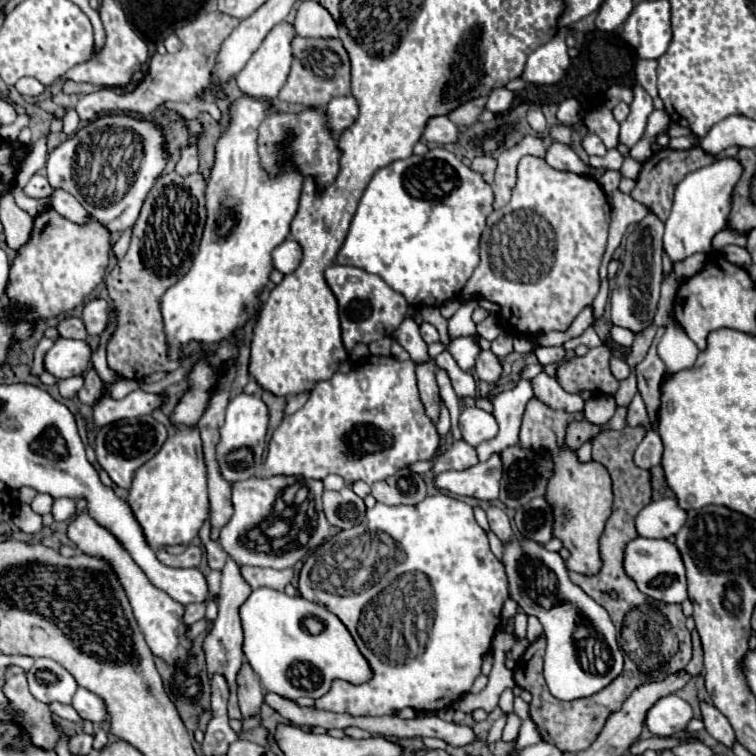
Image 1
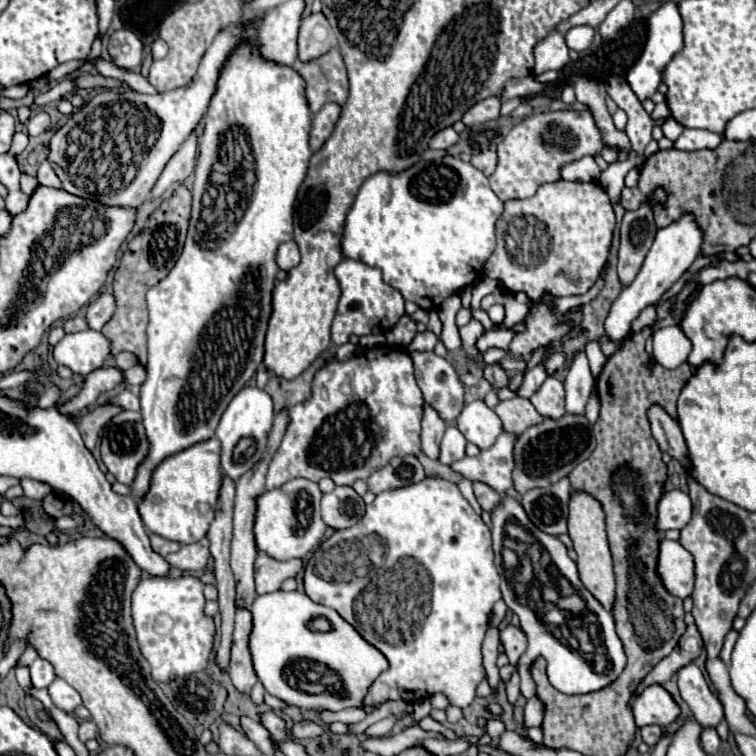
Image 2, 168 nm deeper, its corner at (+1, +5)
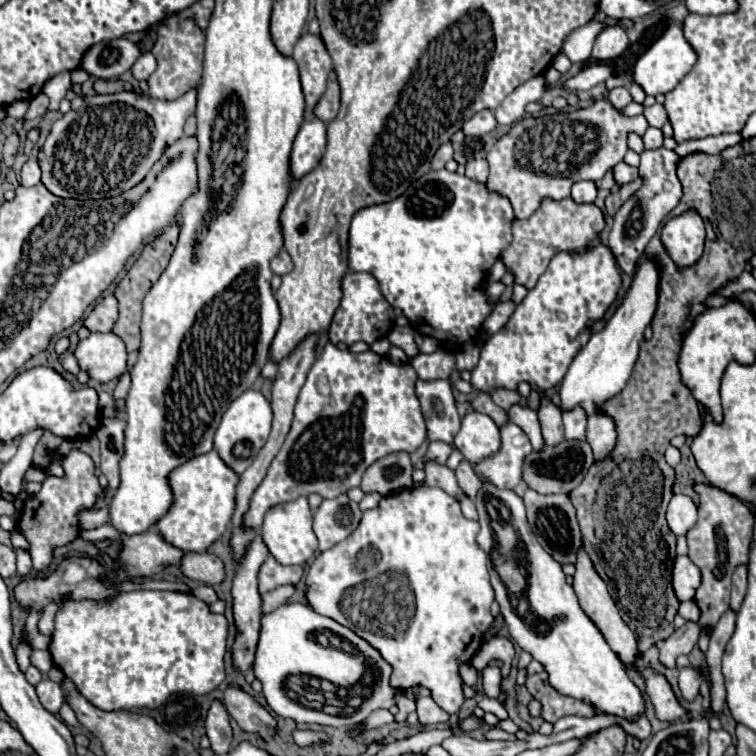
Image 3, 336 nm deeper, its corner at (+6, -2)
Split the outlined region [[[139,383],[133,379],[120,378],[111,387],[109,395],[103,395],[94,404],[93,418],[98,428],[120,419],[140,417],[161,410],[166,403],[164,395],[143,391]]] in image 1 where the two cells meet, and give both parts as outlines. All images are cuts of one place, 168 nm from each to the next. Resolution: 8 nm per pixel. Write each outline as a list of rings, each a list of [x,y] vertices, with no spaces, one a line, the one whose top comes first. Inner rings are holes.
[[[120,378],[119,381],[116,381],[111,387],[111,392],[109,393],[109,397],[113,400],[121,400],[126,397],[131,391],[136,391],[139,389],[139,383],[133,379],[123,379]]]
[[[140,388],[136,389],[136,391],[131,391],[121,400],[113,400],[109,395],[103,395],[97,401],[97,404],[93,406],[93,418],[98,428],[104,427],[104,425],[120,419],[153,414],[153,412],[161,410],[165,403],[162,393],[146,392]]]

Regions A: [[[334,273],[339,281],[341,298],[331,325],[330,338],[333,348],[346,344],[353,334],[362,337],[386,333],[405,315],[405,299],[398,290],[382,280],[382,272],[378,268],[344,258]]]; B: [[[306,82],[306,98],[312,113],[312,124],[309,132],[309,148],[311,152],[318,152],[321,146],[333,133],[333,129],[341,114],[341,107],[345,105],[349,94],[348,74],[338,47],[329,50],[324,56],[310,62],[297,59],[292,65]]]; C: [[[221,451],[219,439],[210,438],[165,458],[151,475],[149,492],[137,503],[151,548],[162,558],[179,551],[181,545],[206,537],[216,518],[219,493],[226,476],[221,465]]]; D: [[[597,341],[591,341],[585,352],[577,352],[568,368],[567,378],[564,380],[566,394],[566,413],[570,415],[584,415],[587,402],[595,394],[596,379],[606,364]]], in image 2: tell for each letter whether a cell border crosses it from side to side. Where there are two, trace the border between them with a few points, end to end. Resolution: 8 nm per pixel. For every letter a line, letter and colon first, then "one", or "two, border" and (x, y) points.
A: one
B: two, border (340, 107), (336, 103), (328, 101), (312, 115)
C: two, border (148, 533), (158, 533), (166, 539), (178, 541), (181, 544)
D: two, border (584, 352), (590, 372), (595, 379)

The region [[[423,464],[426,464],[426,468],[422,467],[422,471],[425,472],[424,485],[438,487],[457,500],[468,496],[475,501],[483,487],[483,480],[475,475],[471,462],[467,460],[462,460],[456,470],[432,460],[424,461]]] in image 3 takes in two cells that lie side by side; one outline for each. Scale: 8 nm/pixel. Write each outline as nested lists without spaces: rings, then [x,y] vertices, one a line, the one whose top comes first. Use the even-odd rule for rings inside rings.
[[[432,460],[424,461],[423,464],[426,464],[426,468],[422,467],[422,471],[425,472],[425,486],[438,487],[457,500],[467,497],[457,484],[455,470]]]
[[[462,460],[455,470],[457,484],[461,491],[473,501],[479,495],[480,489],[483,487],[483,480],[480,480],[473,471],[471,462]]]

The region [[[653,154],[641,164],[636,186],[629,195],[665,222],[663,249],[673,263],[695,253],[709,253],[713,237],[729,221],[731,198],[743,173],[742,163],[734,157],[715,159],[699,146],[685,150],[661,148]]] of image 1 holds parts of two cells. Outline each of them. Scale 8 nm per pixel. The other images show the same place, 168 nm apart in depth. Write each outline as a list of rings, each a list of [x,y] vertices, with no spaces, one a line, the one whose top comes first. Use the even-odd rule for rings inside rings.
[[[692,146],[691,149],[685,150],[661,148],[653,154],[650,159],[641,164],[639,177],[635,180],[636,186],[629,195],[634,200],[640,201],[651,213],[654,213],[662,222],[665,222],[666,218],[670,216],[676,186],[678,186],[688,173],[711,165],[715,161],[715,158],[713,155],[705,153],[705,150],[699,146]]]
[[[719,157],[711,165],[688,173],[676,186],[670,216],[666,218],[663,233],[663,249],[673,263],[683,261],[695,253],[709,253],[713,237],[729,221],[731,198],[742,173],[743,165],[740,160]]]

